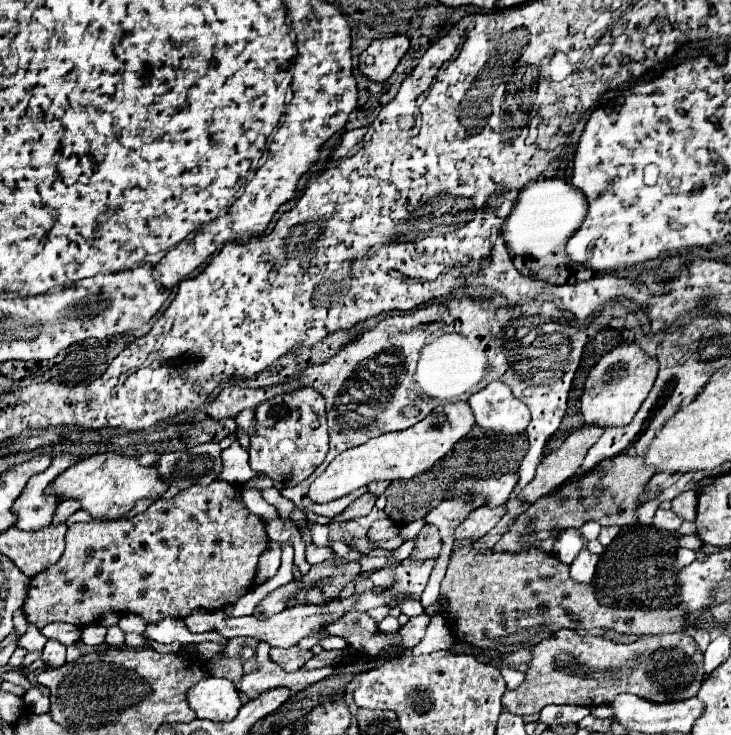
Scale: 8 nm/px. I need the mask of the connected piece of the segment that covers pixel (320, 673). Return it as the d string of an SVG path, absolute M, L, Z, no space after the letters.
M260 641L256 648L256 660L258 670L251 674L245 674L239 682L239 690L247 694L249 700L261 696L263 692L271 688L289 688L291 692L299 692L301 688L319 682L319 678L325 678L333 672L333 668L319 668L319 670L297 670L297 672L285 672L275 662L269 660L270 646Z

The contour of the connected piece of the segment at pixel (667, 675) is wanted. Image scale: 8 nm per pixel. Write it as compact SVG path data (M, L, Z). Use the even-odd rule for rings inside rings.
M559 630L551 634L547 640L541 640L531 648L531 660L527 662L525 680L515 690L505 690L501 702L503 708L511 714L539 714L547 704L579 704L579 706L599 706L609 704L617 694L629 692L639 698L651 702L677 702L693 698L701 682L705 678L703 670L703 654L691 634L675 632L675 634L657 634L657 636L641 636L633 644L615 644L601 636L581 636L575 630Z

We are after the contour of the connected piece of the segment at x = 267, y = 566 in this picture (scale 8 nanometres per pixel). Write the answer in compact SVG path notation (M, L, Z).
M271 542L267 552L259 558L259 568L257 568L257 574L255 574L255 586L273 578L279 570L279 564L281 564L281 544Z

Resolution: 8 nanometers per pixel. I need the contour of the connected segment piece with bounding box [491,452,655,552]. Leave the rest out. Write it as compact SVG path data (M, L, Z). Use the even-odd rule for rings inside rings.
M623 452L621 456L603 460L591 472L571 480L569 484L561 486L553 494L547 494L539 498L535 504L531 504L521 516L517 516L513 526L495 542L491 550L519 552L521 548L519 536L523 534L527 534L525 538L531 538L531 540L535 538L541 542L553 532L561 532L565 528L579 528L587 520L595 520L601 526L609 526L609 524L629 526L635 522L635 510L639 506L637 500L653 474L655 472L649 466L645 466L643 456L629 456L627 452Z

